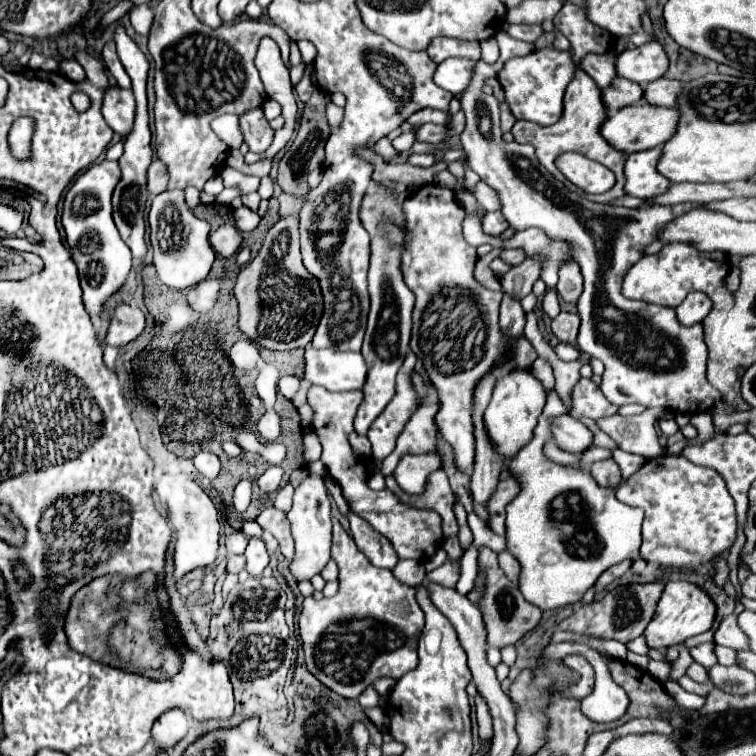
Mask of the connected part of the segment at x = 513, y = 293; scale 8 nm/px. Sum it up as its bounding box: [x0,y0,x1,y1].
[501,259,541,301]

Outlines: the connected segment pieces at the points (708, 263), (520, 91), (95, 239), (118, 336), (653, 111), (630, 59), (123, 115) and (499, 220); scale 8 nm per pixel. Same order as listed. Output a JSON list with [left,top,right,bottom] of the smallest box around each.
[[623,243,733,311],[497,47,575,125],[61,165,131,315],[107,305,145,347],[601,99,677,155],[615,40,669,85],[103,85,135,135],[483,211,507,235]]

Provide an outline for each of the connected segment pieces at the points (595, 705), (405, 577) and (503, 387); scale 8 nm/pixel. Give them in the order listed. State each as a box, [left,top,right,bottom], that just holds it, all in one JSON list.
[[575,645,629,723],[393,559,425,585],[485,369,547,463]]

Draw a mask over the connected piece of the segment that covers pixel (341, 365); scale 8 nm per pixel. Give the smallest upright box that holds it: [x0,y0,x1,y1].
[305,349,367,391]

